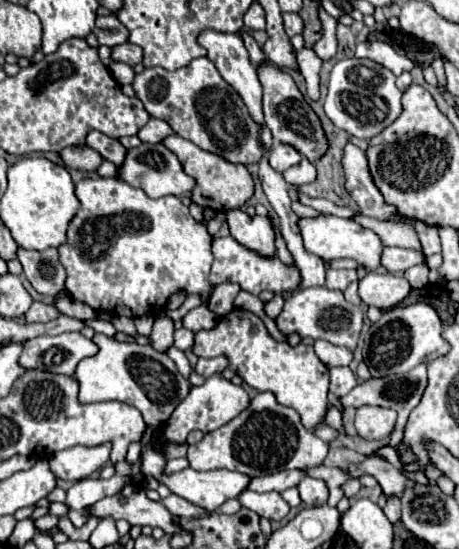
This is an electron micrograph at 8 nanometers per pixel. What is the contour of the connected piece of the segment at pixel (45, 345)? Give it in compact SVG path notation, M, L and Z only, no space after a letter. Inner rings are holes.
M62 333L62 335L42 335L42 337L34 337L22 343L22 355L18 359L18 363L24 369L44 369L50 373L62 373L62 375L72 375L74 367L78 365L80 359L90 357L92 353L96 353L96 345L86 339L82 333Z

